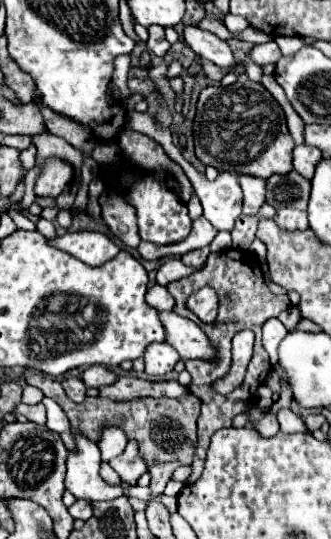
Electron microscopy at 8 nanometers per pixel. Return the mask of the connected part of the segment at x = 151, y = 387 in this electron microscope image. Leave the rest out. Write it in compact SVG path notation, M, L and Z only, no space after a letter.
M120 376L118 382L110 386L102 386L98 390L100 398L108 398L114 402L126 402L126 400L136 400L136 398L178 398L182 394L188 394L188 388L180 386L178 382L150 382L150 380L140 380L134 376Z

